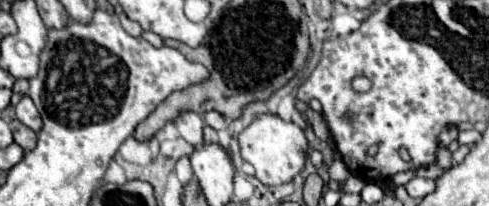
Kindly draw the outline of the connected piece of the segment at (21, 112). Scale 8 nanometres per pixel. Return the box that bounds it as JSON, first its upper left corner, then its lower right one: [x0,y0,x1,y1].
[16,96,42,132]

